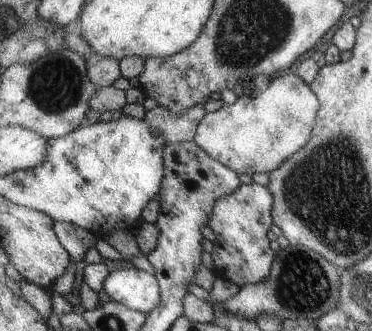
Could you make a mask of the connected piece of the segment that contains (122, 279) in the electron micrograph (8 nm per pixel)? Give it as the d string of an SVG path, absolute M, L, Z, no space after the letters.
M137 268L111 272L103 282L103 288L111 302L121 302L143 314L155 312L155 308L159 308L159 302L163 300L159 278Z

